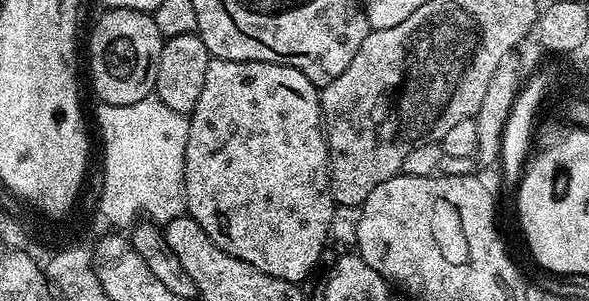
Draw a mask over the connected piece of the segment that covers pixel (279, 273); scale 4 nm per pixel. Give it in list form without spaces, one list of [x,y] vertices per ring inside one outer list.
[[[210,58],[207,65],[207,77],[203,81],[203,93],[199,93],[199,101],[188,116],[189,136],[187,137],[185,179],[184,179],[184,210],[190,219],[194,219],[211,237],[219,249],[223,249],[231,257],[247,261],[255,269],[267,273],[271,277],[279,277],[288,283],[304,284],[309,271],[321,259],[325,251],[325,243],[330,242],[331,213],[335,206],[333,194],[329,188],[329,146],[325,140],[323,120],[321,117],[321,93],[319,88],[299,69],[284,67],[278,63],[263,61],[227,61],[226,59]]]

